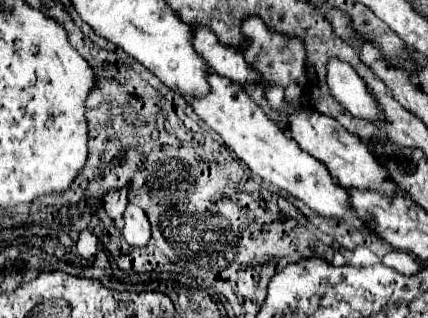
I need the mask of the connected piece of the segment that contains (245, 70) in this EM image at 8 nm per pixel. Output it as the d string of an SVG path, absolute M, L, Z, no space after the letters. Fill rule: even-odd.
M197 27L193 45L197 53L209 63L209 67L213 67L215 73L227 79L233 79L235 83L249 83L259 79L259 75L247 67L247 63L243 61L243 55L237 49L219 45L213 31L205 27Z

